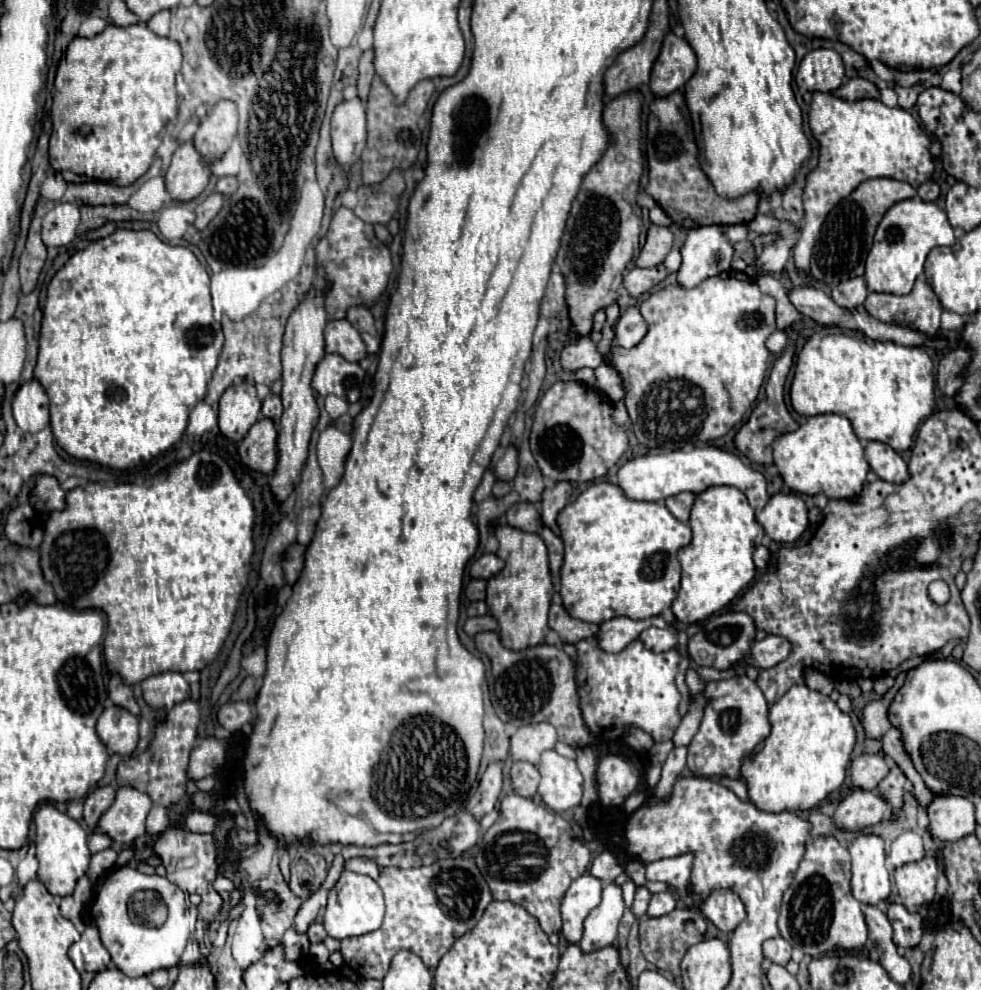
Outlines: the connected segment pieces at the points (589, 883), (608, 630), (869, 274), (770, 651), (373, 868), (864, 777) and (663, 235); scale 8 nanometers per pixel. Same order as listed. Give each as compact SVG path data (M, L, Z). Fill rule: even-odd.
M584 874L572 882L562 902L562 936L576 944L582 938L584 918L600 904L602 882L590 874Z
M624 616L612 618L608 622L602 622L598 626L598 648L602 648L604 652L620 652L624 650L630 642L634 642L640 632L651 626L659 628L668 628L673 632L677 632L668 622L661 616L652 617L646 620L630 620Z
M910 198L894 204L878 224L874 246L866 258L866 284L870 292L908 294L914 280L924 270L928 252L936 246L952 246L954 232L946 212L936 202L924 202L922 198Z
M768 634L764 640L754 642L754 646L750 646L750 658L744 658L744 662L754 668L772 668L782 662L790 654L790 650L792 646L788 640Z
M362 856L346 860L344 868L346 868L346 870L352 870L352 872L356 872L356 874L366 874L366 876L370 876L370 878L374 878L374 880L376 880L378 874L380 874L380 868L378 868L374 862L370 862L368 858L362 858Z
M862 754L850 762L850 780L862 790L876 790L880 780L888 774L884 756Z
M650 226L646 244L636 260L636 266L640 268L652 268L664 262L666 254L672 250L672 232L666 226Z

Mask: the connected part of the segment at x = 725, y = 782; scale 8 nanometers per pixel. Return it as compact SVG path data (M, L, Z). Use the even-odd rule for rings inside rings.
M720 778L718 784L730 788L740 800L748 800L748 790L746 790L746 784L742 780L736 780L736 778Z

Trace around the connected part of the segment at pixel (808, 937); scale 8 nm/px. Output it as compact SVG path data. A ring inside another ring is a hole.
M818 836L806 846L800 868L784 892L778 930L786 942L812 958L830 950L860 950L866 944L864 912L850 890L850 854L834 836ZM834 862L840 862L840 866Z

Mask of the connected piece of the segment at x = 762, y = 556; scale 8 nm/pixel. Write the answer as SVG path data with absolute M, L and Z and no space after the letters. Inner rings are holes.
M758 546L756 552L754 552L754 564L758 570L766 570L768 566L768 560L770 560L770 552L766 546Z

